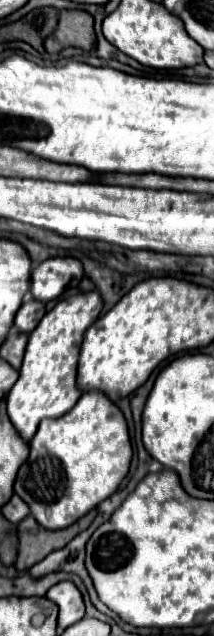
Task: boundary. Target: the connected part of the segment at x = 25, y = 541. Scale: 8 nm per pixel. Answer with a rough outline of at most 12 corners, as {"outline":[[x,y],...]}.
{"outline":[[34,517],[18,525],[16,569],[28,571],[62,549],[86,519],[68,529],[42,529]]}

